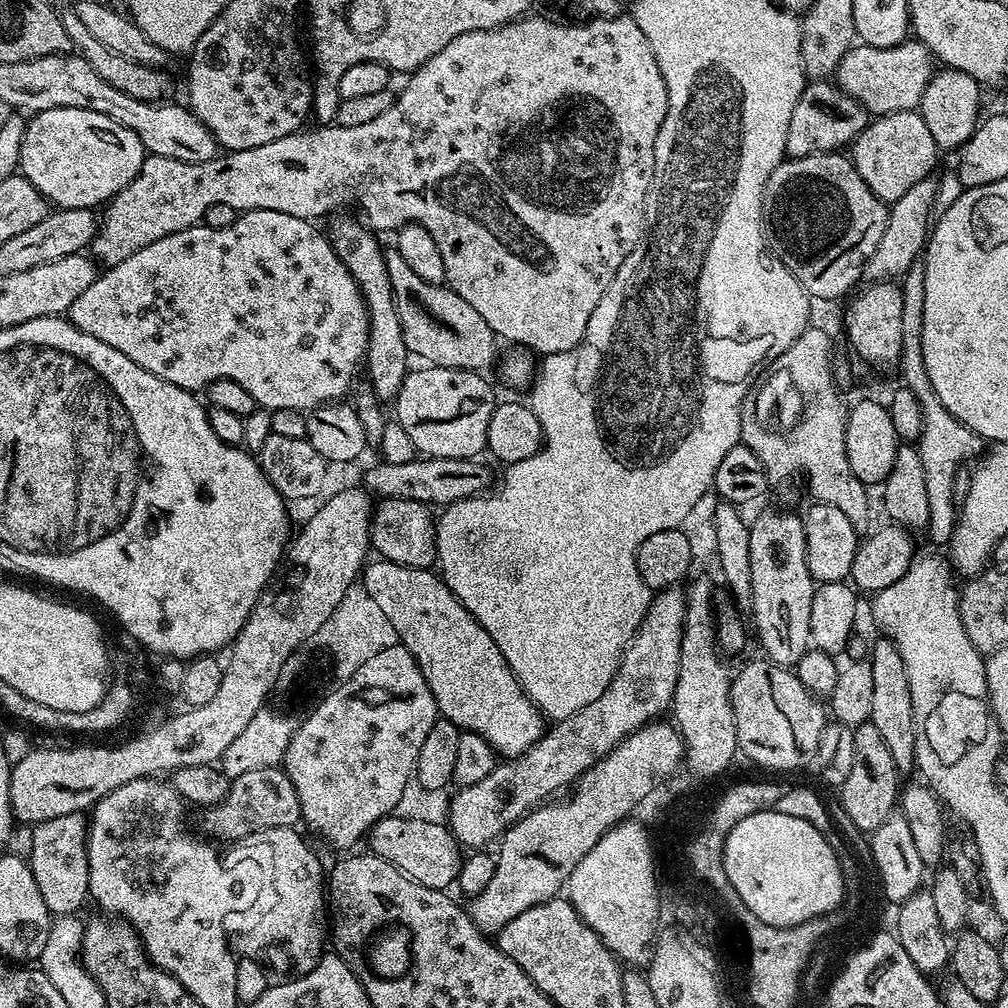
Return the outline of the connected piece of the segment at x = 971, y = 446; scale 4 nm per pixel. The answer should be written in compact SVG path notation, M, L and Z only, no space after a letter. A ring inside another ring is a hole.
M926 386L924 400L921 404L921 432L918 443L915 445L922 458L922 470L925 472L926 498L929 499L930 518L926 534L931 540L941 546L950 542L956 521L958 508L953 500L954 478L957 468L963 465L973 455L981 457L986 450L986 442L975 432L969 430L964 423L958 422L946 406L934 394L934 386Z

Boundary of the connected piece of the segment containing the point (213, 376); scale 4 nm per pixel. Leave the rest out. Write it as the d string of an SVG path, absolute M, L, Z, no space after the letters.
M278 210L241 212L237 215L236 220L225 228L208 228L203 222L193 224L192 227L186 230L178 230L174 234L166 234L166 238L158 238L158 242L150 242L150 246L146 246L142 250L130 254L130 258L126 258L122 262L105 267L103 271L97 275L96 281L94 281L79 298L74 298L74 306L70 306L66 313L67 319L71 320L74 326L78 326L78 330L90 334L90 338L98 338L98 342L106 342L106 346L114 346L114 350L126 354L126 358L130 358L130 362L142 366L142 370L146 370L150 374L154 374L158 378L162 378L166 382L170 382L179 388L187 388L189 390L197 390L196 388L200 388L200 390L204 390L216 380L229 380L238 386L242 386L242 390L246 390L246 394L250 394L250 398L254 398L254 402L257 406L269 410L281 408L282 410L298 410L299 412L304 412L305 410L317 408L320 404L331 404L333 402L343 401L345 397L347 397L344 395L346 395L348 391L348 395L353 391L354 385L357 383L356 371L358 371L359 368L361 371L362 365L366 360L366 353L368 350L368 311L364 305L362 294L358 290L358 286L350 274L350 270L346 270L346 266L338 258L336 251L332 249L331 239L329 239L325 233L323 236L316 227L317 225L311 220L294 218L294 214L278 214Z

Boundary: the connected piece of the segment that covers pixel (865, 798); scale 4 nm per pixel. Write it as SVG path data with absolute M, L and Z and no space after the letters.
M872 723L855 725L853 731L854 754L856 761L853 764L853 772L846 778L843 785L838 788L840 804L848 815L848 820L856 828L861 828L865 834L871 834L878 830L893 815L898 804L898 773L894 766L894 758L890 758L890 749L878 734L877 728Z

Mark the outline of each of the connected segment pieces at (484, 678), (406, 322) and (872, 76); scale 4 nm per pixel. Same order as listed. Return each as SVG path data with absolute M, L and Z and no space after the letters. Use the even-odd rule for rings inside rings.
M379 558L373 560L373 564L368 562L363 565L362 585L366 594L374 598L379 609L394 626L399 643L410 650L410 654L418 662L422 678L426 678L426 686L430 686L430 694L434 694L436 699L437 713L443 719L454 722L454 726L461 732L473 732L486 738L486 742L490 742L490 746L501 757L511 758L529 752L546 731L545 717L536 703L522 690L506 658L502 658L498 646L494 646L490 634L486 634L474 614L470 614L470 610L466 610L466 606L458 602L458 598L435 571L402 566Z
M395 250L385 251L384 261L386 274L390 274L390 290L394 290L394 306L398 310L398 322L402 322L402 338L406 338L409 352L430 358L430 362L435 367L466 368L469 372L483 373L484 368L490 367L494 362L497 363L498 337L490 330L490 326L486 326L482 314L478 314L478 310L474 310L474 306L466 302L466 298L462 298L447 286L431 284L418 278L418 274L410 270L410 265L402 258L402 254L398 254Z
M915 38L903 40L898 46L889 48L857 43L836 67L834 80L873 117L891 112L911 112L920 107L922 94L934 74L932 64L932 53Z

